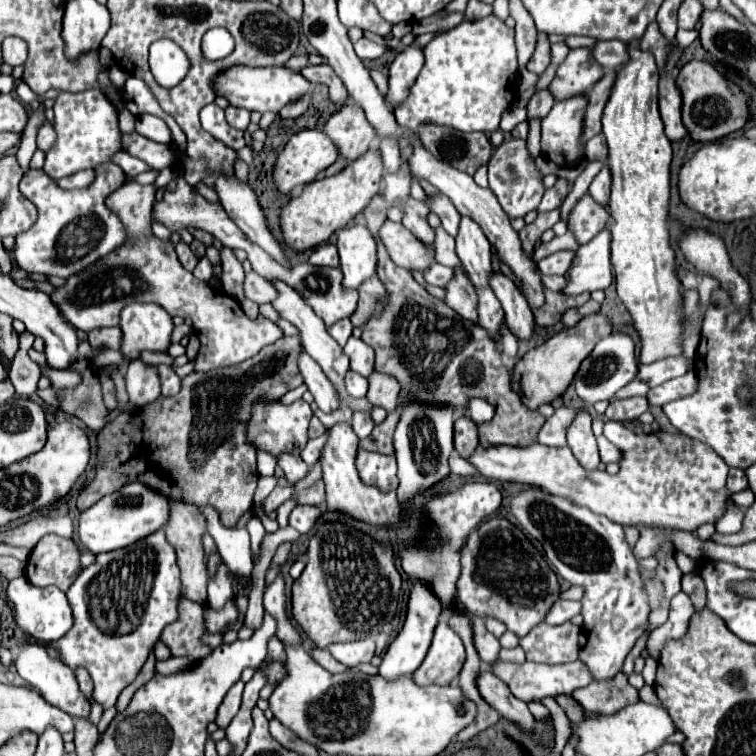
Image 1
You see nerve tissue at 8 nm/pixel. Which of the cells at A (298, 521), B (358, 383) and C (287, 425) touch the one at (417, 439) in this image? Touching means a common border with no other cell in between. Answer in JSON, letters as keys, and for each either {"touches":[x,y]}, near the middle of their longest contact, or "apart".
{"A":"apart","B":"apart","C":"apart"}

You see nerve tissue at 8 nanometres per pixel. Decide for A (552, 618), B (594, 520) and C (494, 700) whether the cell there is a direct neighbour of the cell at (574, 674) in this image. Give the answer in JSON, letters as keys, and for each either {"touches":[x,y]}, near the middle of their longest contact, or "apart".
{"A":"apart","B":{"touches":[586,669]},"C":{"touches":[507,686]}}

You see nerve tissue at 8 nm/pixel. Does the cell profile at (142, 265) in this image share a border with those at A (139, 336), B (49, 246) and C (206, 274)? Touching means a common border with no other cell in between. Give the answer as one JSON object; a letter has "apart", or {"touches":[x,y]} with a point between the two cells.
{"A":{"touches":[144,301]},"B":{"touches":[120,221]},"C":{"touches":[197,278]}}

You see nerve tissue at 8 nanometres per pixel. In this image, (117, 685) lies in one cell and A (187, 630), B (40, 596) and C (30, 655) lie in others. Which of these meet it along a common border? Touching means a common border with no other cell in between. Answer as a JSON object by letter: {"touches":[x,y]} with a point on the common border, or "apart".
{"A":{"touches":[172,622]},"B":{"touches":[72,617]},"C":{"touches":[59,660]}}

